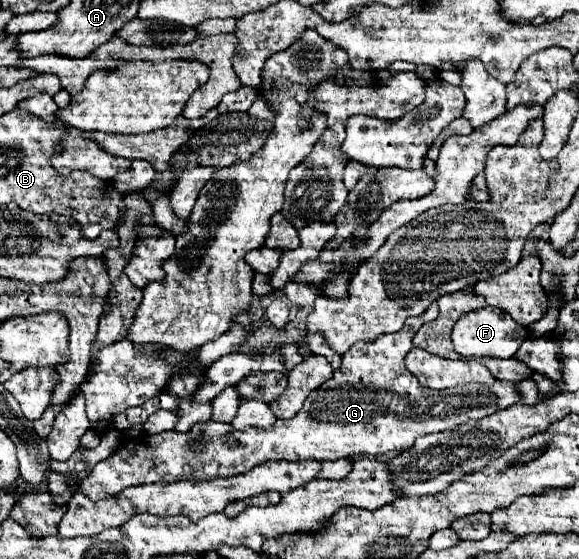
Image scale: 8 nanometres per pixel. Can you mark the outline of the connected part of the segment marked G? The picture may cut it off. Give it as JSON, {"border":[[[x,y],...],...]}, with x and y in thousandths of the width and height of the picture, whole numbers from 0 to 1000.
{"border":[[[746,540],[739,555],[718,569],[705,569],[698,587],[653,601],[646,612],[615,612],[594,637],[591,655],[577,662],[577,676],[570,676],[570,687],[556,687],[549,698],[535,701],[532,716],[525,719],[525,730],[504,748],[504,751],[477,751],[477,758],[466,769],[449,766],[425,766],[425,769],[404,769],[397,758],[387,755],[349,755],[332,766],[325,776],[307,773],[280,773],[273,780],[252,780],[245,784],[245,816],[235,809],[218,816],[218,798],[207,798],[207,805],[162,834],[159,848],[138,862],[138,880],[149,884],[155,894],[176,894],[207,884],[214,873],[225,869],[245,869],[245,866],[294,866],[307,859],[370,859],[370,855],[390,855],[421,848],[425,841],[470,826],[470,823],[494,823],[494,826],[522,826],[522,823],[584,823],[601,816],[649,816],[667,809],[698,809],[715,798],[715,787],[732,776],[781,769],[808,751],[826,751],[836,744],[846,744],[857,737],[857,730],[877,730],[895,719],[895,698],[888,698],[888,683],[864,683],[853,687],[801,687],[788,694],[770,698],[743,698],[732,694],[698,655],[698,637],[712,626],[712,605],[722,594],[722,587],[756,565],[756,544]]]}

